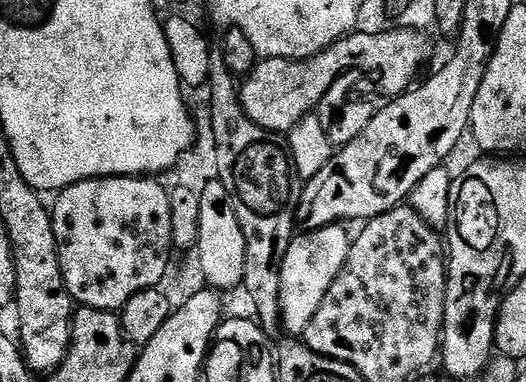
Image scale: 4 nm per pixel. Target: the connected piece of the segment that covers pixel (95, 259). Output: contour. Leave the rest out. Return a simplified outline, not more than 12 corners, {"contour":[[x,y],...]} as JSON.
{"contour":[[91,178],[50,207],[72,303],[122,311],[158,287],[168,187]]}

